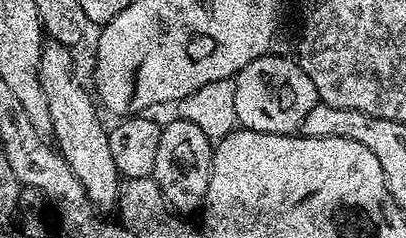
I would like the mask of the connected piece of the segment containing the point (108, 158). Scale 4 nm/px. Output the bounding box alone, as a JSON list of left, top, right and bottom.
[40,40,120,215]

